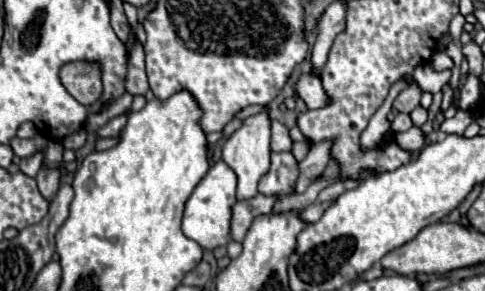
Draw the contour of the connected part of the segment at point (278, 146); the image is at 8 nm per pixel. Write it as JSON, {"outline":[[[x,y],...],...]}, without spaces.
{"outline":[[[272,121],[272,151],[290,151],[292,139],[288,133],[288,127],[284,127],[280,121]]]}

